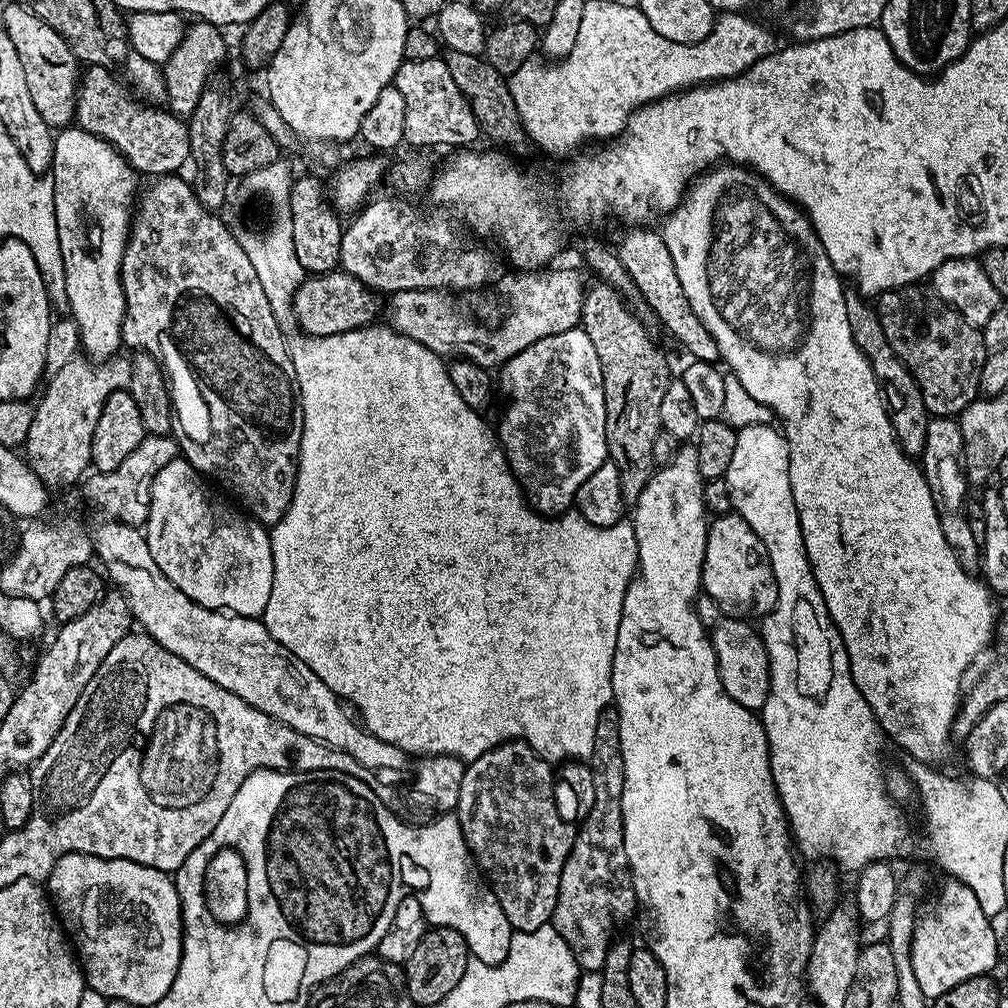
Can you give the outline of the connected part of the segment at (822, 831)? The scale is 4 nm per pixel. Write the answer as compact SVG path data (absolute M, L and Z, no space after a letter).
M725 371L723 373L723 380L723 417L732 427L740 428L737 431L736 441L734 442L734 458L730 462L730 470L726 477L730 498L732 499L732 507L735 515L741 516L754 530L754 534L758 534L758 538L762 538L762 542L766 546L766 554L770 554L770 566L774 570L774 578L778 582L778 602L776 603L776 608L763 617L762 620L762 624L764 624L762 635L764 637L764 645L766 646L766 654L768 655L768 665L770 666L770 690L762 709L762 719L764 721L764 729L766 730L766 738L768 739L768 757L772 767L772 777L776 783L776 792L779 794L780 802L784 806L784 814L788 818L788 826L795 847L803 855L805 852L808 856L816 856L812 858L827 858L833 865L839 866L841 869L844 867L846 871L852 872L851 874L856 874L868 864L888 862L896 858L896 840L900 840L901 831L906 827L905 821L900 821L900 812L895 808L897 805L894 803L893 797L886 787L886 772L880 769L880 751L883 750L884 744L886 745L886 737L880 724L876 721L876 716L870 710L866 698L862 698L862 694L854 682L848 655L840 637L840 631L836 628L836 624L826 610L826 602L822 598L822 590L818 590L818 582L814 578L812 567L808 561L806 546L802 542L802 530L798 522L798 510L794 506L794 494L790 492L788 439L785 438L783 431L779 427L771 428L770 425L766 424L769 421L773 421L772 408L763 406L760 402L751 398L750 394L743 389L742 382L738 381L736 374Z

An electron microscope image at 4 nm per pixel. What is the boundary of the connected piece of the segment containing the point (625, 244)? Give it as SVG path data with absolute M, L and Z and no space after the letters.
M632 226L628 233L620 240L620 245L615 245L614 251L620 256L622 266L630 274L643 297L650 304L654 314L659 320L659 327L665 328L686 351L691 359L716 362L720 360L720 351L714 338L702 326L698 314L690 306L682 286L678 282L678 274L674 270L674 262L670 250L666 250L666 242L659 231L651 232L648 226Z

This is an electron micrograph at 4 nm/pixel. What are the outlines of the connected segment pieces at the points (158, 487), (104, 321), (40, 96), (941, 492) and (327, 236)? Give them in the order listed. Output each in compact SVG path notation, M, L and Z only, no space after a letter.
M177 458L166 462L166 466L162 466L162 470L158 470L158 474L152 483L152 501L150 502L150 514L146 525L150 555L154 557L154 562L158 562L158 570L162 570L162 574L166 574L166 578L170 578L170 582L174 582L174 586L178 586L178 590L182 590L182 594L186 594L186 598L190 598L207 608L223 610L233 616L263 617L266 602L270 602L270 592L274 582L274 558L272 557L272 538L269 529L260 521L253 520L239 507L233 506L231 508L230 505L223 504L208 487L210 487L209 481L196 471L189 460Z
M68 126L55 133L50 179L54 194L54 206L50 212L58 226L58 242L62 242L70 316L76 319L80 344L89 352L85 353L96 362L113 359L119 353L116 351L122 348L120 335L126 298L120 281L120 267L128 241L128 229L134 215L134 201L138 196L138 173L111 144L90 134L85 128Z
M20 2L5 6L2 28L18 50L35 109L53 130L71 125L76 114L76 93L82 75L73 47L64 40L62 34L48 26L42 18L36 17Z
M934 416L929 419L926 426L926 446L918 457L918 463L930 486L930 494L934 498L938 522L942 522L942 534L946 534L946 542L950 542L958 562L967 572L979 573L982 568L982 545L974 540L967 522L965 503L970 496L970 485L964 474L962 430L953 417Z
M297 175L289 190L286 216L292 223L294 254L298 254L298 262L302 262L305 273L337 271L340 268L340 251L345 225L340 224L341 217L326 191L326 184L316 176Z

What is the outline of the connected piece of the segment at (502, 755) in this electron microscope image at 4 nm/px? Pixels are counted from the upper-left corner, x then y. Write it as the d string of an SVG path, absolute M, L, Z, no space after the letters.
M521 739L510 740L499 744L497 748L489 748L488 751L483 752L477 760L471 761L471 763L465 767L462 786L458 794L458 802L454 809L454 815L460 819L462 834L466 838L468 851L476 867L479 868L481 873L486 877L487 883L490 885L493 894L498 898L498 902L506 914L506 918L517 932L533 932L541 928L543 924L551 921L552 911L554 910L556 899L558 898L558 886L562 878L562 866L566 862L566 858L572 852L572 843L576 840L577 829L573 827L571 823L559 817L558 808L555 805L553 781L554 768L549 761L542 759L525 741Z

